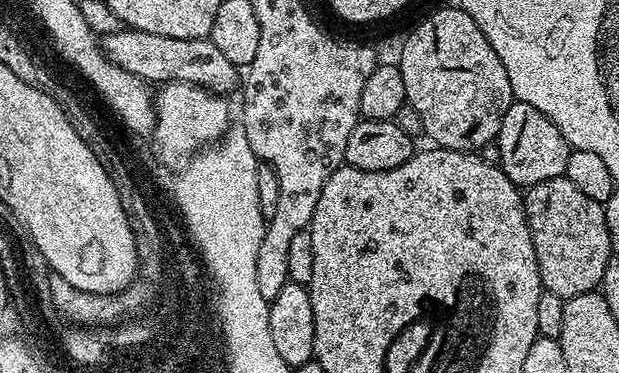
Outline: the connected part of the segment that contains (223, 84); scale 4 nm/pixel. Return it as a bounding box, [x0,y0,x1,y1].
[101,27,241,95]

